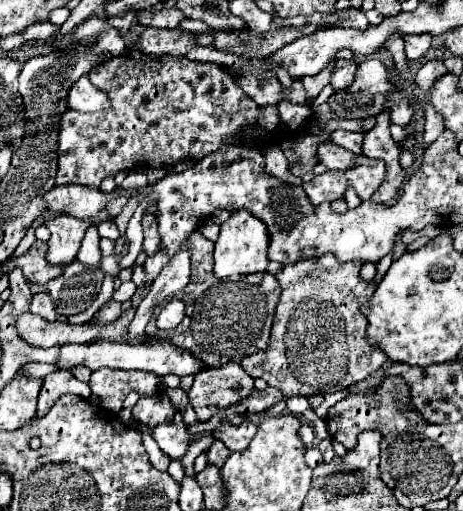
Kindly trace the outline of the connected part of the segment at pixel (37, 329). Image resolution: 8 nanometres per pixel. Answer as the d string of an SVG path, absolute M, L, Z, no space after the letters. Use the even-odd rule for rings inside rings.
M134 309L126 311L122 317L106 325L94 325L92 321L84 325L70 325L60 321L48 323L38 315L24 313L16 321L16 329L26 343L36 347L54 347L64 343L90 343L96 339L126 343L126 329L132 317L134 317Z

